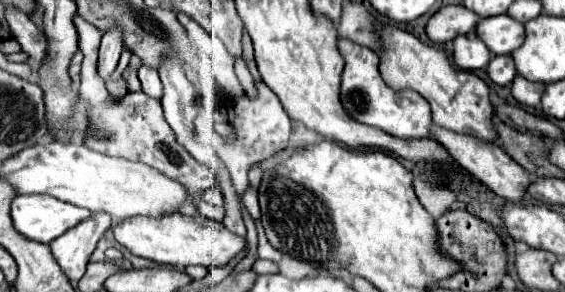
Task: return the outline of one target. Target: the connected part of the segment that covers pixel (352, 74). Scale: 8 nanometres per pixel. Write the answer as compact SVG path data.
M339 39L339 51L345 57L345 71L341 81L341 101L347 113L365 125L379 127L389 135L395 137L409 137L409 139L423 139L429 137L433 119L429 103L415 91L393 91L383 77L379 75L379 55L369 47L359 43L351 43L349 39Z

